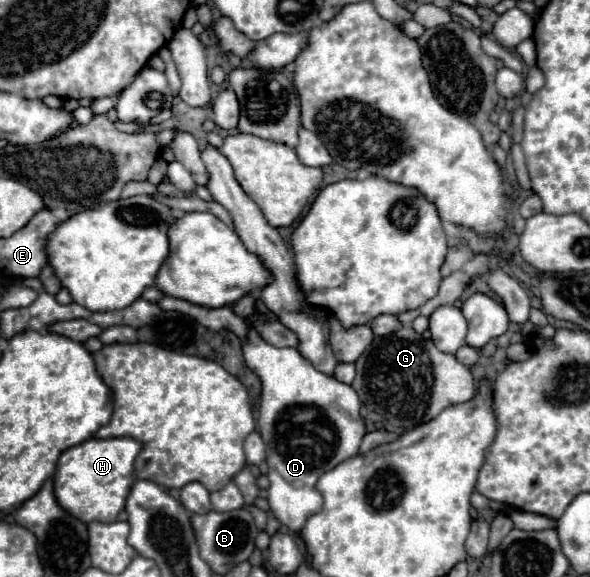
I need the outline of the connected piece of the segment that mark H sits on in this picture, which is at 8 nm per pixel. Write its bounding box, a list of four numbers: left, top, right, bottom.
[54,438,142,524]

